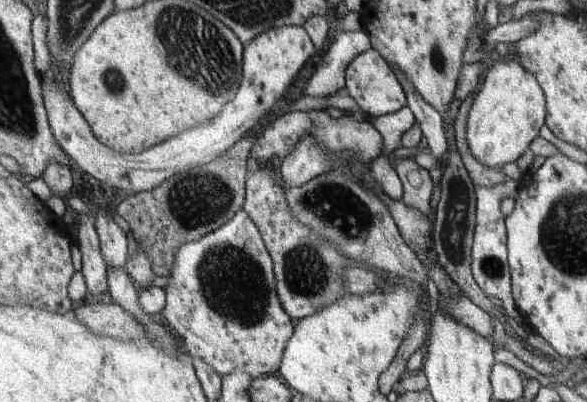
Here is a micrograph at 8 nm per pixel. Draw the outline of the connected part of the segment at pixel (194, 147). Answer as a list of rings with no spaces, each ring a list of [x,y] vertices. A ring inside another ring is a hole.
[[[282,25],[264,31],[246,44],[244,78],[233,101],[203,125],[198,124],[165,143],[135,155],[122,154],[102,144],[73,99],[67,99],[63,92],[55,92],[55,89],[50,91],[49,83],[43,83],[44,100],[56,140],[79,168],[103,183],[139,193],[152,190],[173,175],[179,175],[198,165],[205,165],[229,151],[249,129],[253,129],[275,107],[275,103],[287,93],[303,65],[313,57],[316,50],[316,45],[305,26]]]

